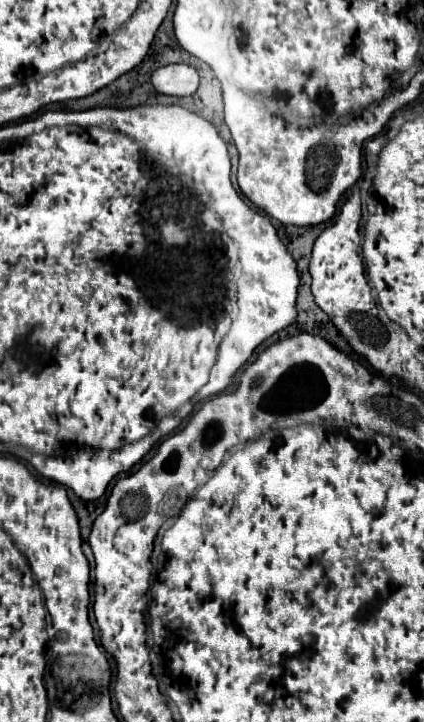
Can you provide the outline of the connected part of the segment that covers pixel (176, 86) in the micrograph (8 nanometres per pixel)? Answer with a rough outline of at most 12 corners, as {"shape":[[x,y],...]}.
{"shape":[[179,63],[153,73],[159,93],[185,97],[197,91],[199,73]]}

